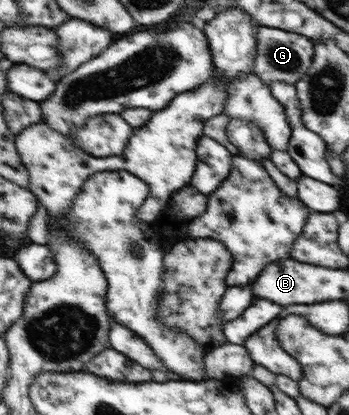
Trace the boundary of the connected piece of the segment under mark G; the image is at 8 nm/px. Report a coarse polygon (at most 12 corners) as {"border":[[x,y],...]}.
{"border":[[260,24],[252,73],[267,85],[305,78],[306,36]]}

